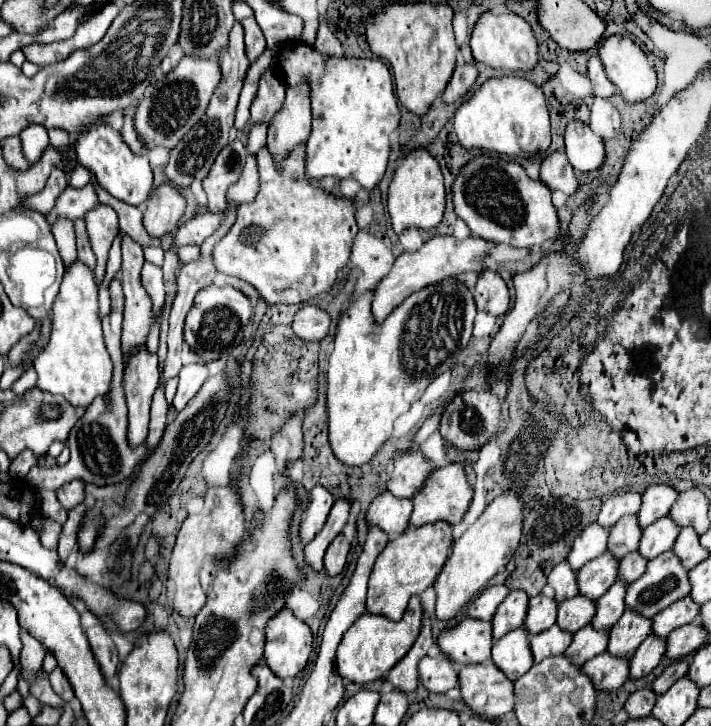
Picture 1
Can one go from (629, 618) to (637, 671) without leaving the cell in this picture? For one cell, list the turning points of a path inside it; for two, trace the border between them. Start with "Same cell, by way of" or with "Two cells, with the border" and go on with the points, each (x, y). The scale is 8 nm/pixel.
Two cells, with the border (629, 657), (632, 656), (632, 654), (634, 654), (634, 652), (640, 647), (640, 644), (642, 644), (642, 642), (649, 635), (651, 635)

